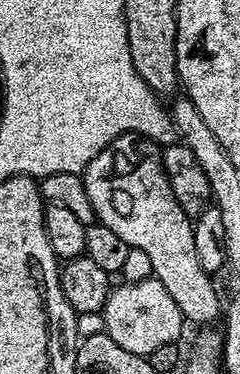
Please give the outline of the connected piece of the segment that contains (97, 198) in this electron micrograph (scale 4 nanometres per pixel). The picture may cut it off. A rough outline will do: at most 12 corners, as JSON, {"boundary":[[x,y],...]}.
{"boundary":[[128,132],[82,177],[95,219],[150,258],[185,321],[222,296],[161,149]]}

